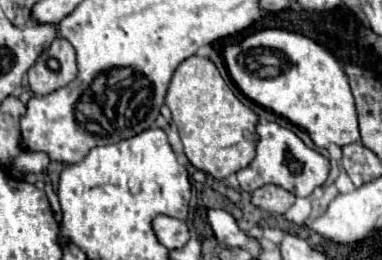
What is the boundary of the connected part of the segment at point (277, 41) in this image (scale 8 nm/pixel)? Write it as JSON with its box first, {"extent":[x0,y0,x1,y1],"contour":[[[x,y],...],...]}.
{"extent":[223,29,359,149],"contour":[[[263,29],[259,33],[249,35],[237,45],[225,47],[223,59],[225,59],[231,79],[251,101],[289,119],[293,125],[305,129],[317,147],[327,149],[333,143],[343,147],[343,145],[359,141],[357,111],[355,111],[349,79],[337,57],[325,47],[321,47],[319,43],[315,43],[313,39],[285,31],[285,29]]]}

